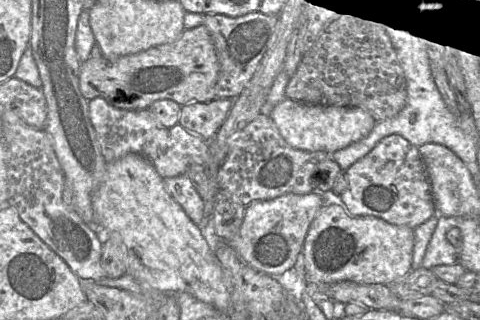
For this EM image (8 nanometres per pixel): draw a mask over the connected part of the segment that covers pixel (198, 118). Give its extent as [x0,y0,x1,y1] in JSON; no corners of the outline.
[179,98,234,140]

